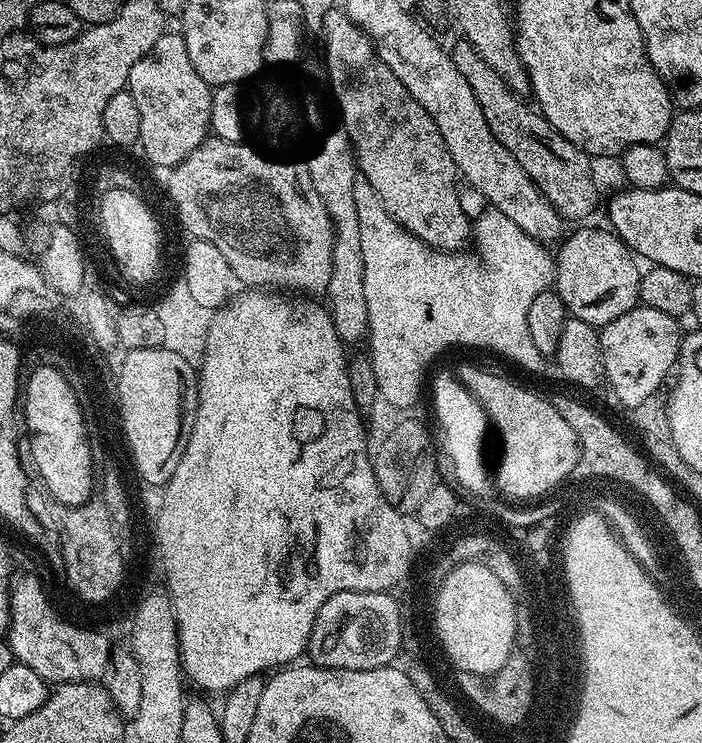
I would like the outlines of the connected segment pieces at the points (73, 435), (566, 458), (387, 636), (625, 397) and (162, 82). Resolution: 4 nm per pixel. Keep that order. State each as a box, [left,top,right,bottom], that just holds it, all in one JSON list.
[[22,369,93,509],[458,364,580,502],[307,592,403,670],[599,306,682,410],[126,31,213,170]]

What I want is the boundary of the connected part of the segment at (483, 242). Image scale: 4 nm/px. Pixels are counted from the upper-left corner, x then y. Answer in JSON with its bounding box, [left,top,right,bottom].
[354,175,556,408]

